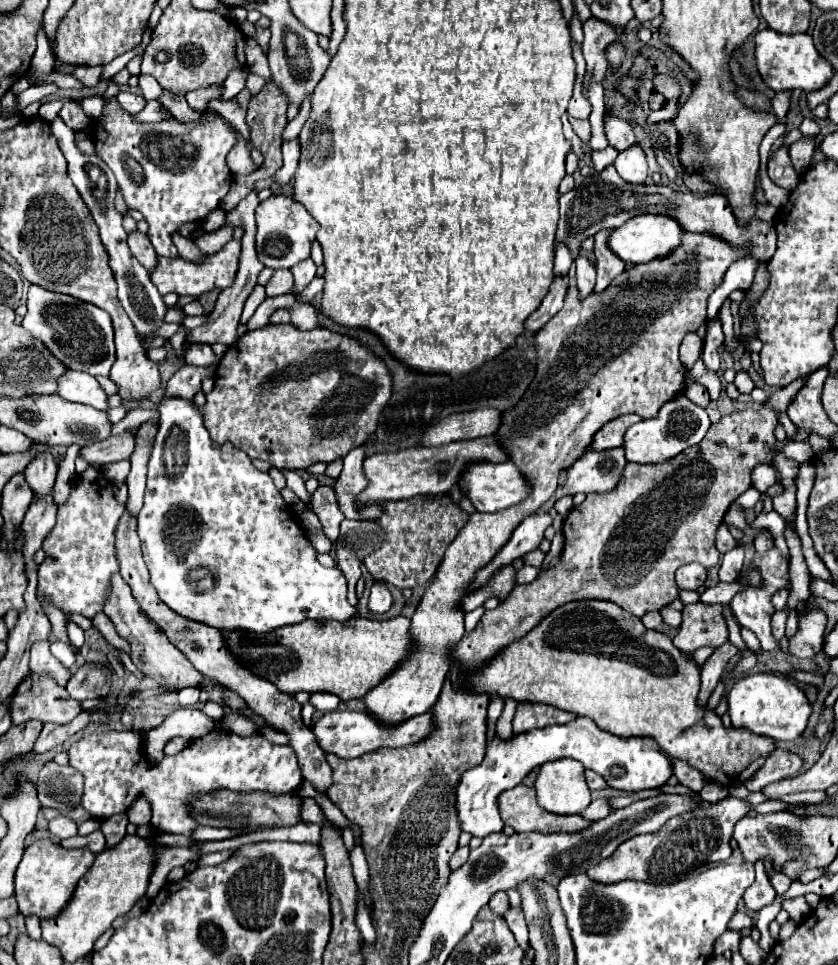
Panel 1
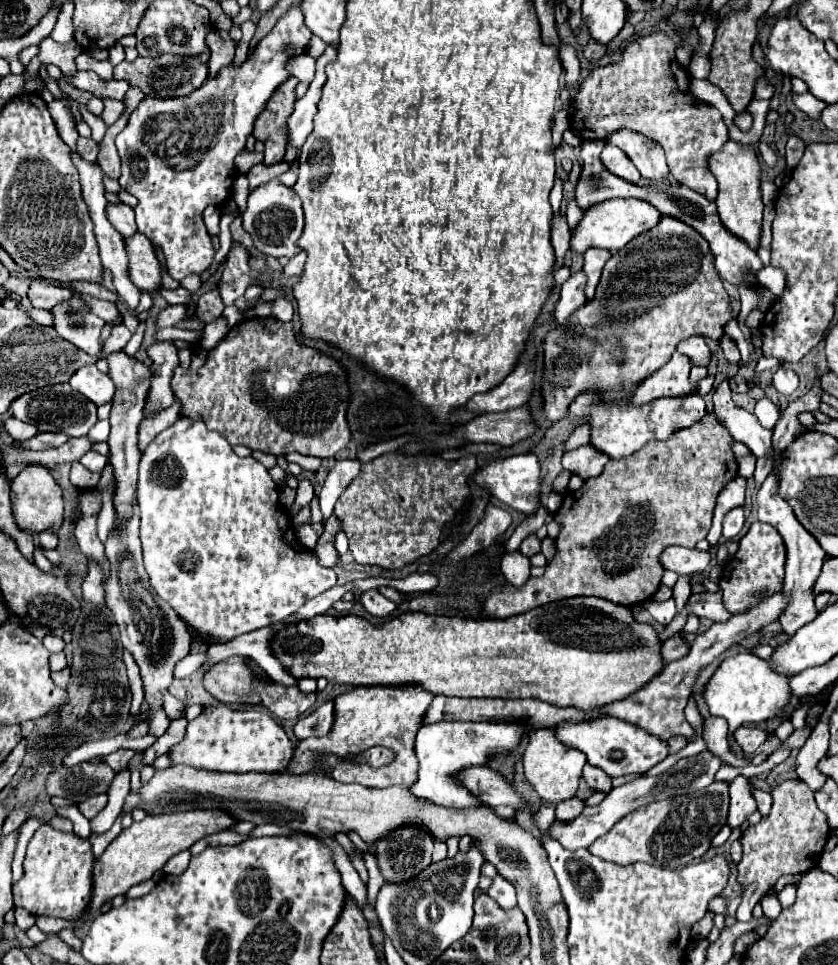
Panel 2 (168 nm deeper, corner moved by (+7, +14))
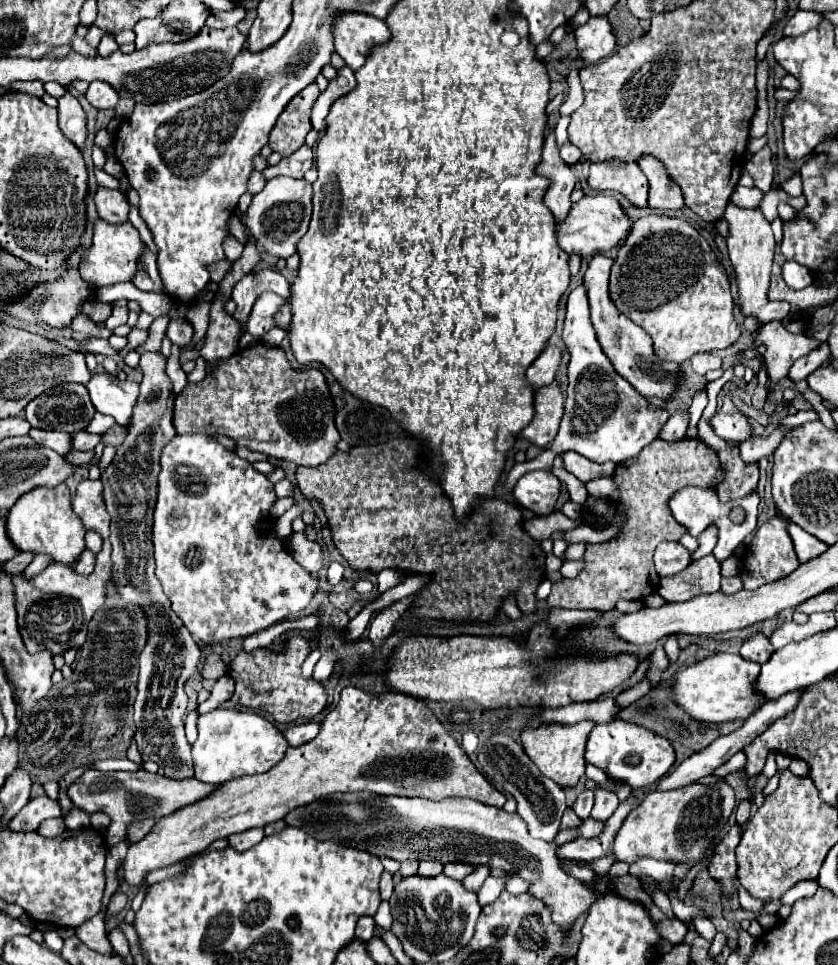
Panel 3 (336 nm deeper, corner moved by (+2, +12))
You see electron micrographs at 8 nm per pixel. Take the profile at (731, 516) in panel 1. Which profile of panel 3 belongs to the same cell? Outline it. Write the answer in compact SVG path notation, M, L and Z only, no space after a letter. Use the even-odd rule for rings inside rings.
M710 554L676 576L660 578L658 594L666 602L684 602L698 594L712 594L714 590L720 590L720 564Z

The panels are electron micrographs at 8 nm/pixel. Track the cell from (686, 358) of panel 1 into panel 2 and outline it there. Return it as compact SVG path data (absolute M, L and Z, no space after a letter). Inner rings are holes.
M697 334L681 340L677 344L677 352L689 356L695 366L707 366L709 360L711 360L711 352L709 352L705 340L701 336L697 336Z

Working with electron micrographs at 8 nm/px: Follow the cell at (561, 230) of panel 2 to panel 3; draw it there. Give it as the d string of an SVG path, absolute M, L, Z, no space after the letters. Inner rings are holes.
M550 132L544 140L542 148L542 162L538 164L536 172L550 180L550 186L546 190L544 202L552 210L556 220L564 220L566 212L570 210L570 192L574 190L574 174L568 168L568 164L560 158L560 150L556 144L554 132Z

